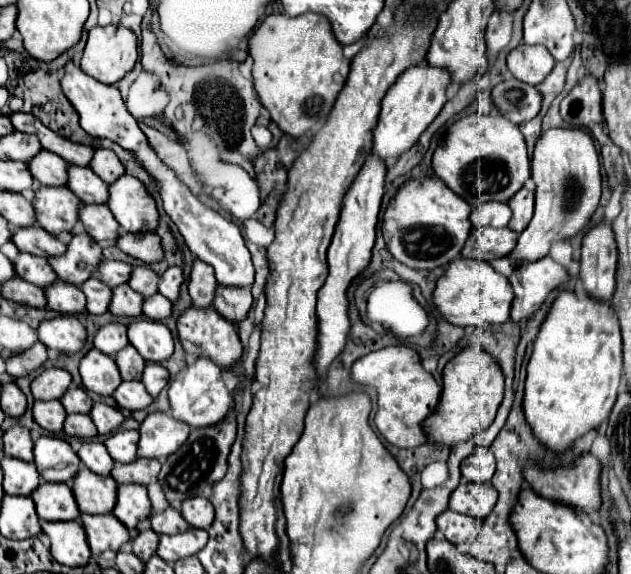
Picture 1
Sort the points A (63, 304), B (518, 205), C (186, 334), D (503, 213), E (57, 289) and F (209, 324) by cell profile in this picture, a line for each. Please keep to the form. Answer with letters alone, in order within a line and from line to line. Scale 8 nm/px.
A E
B
C F
D

